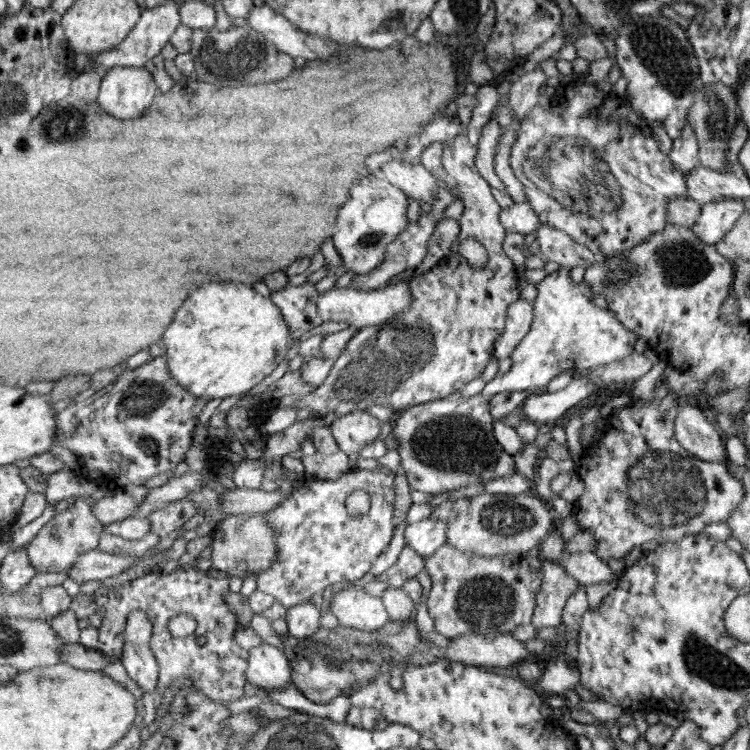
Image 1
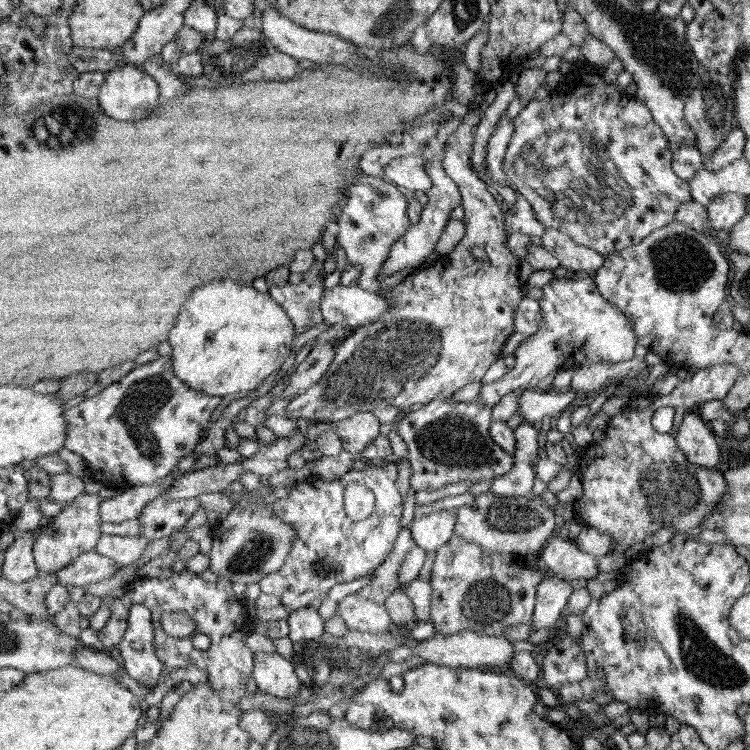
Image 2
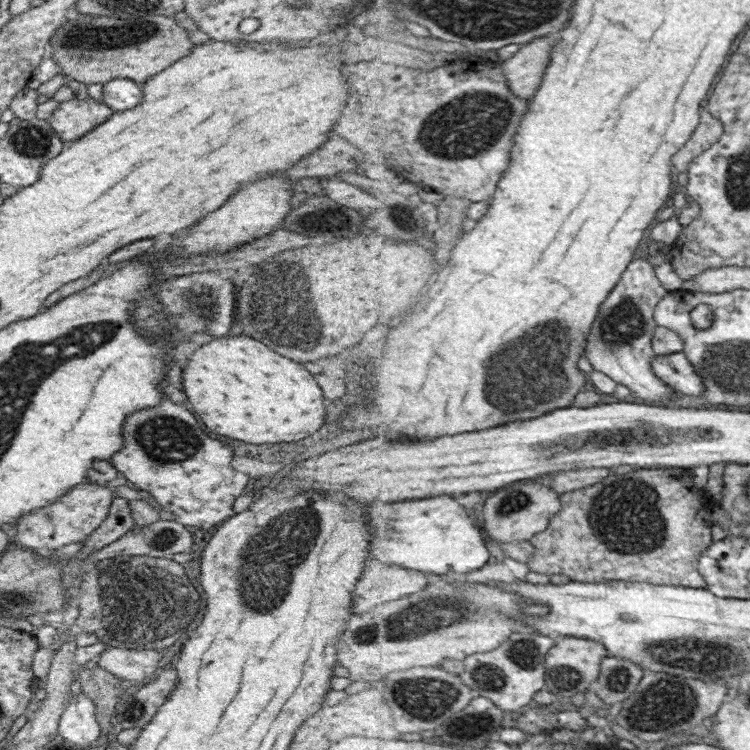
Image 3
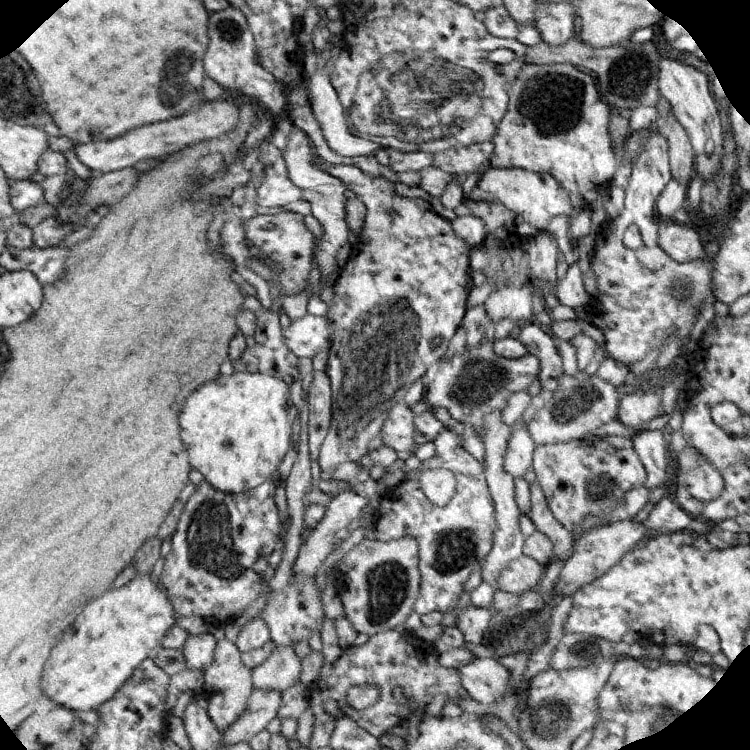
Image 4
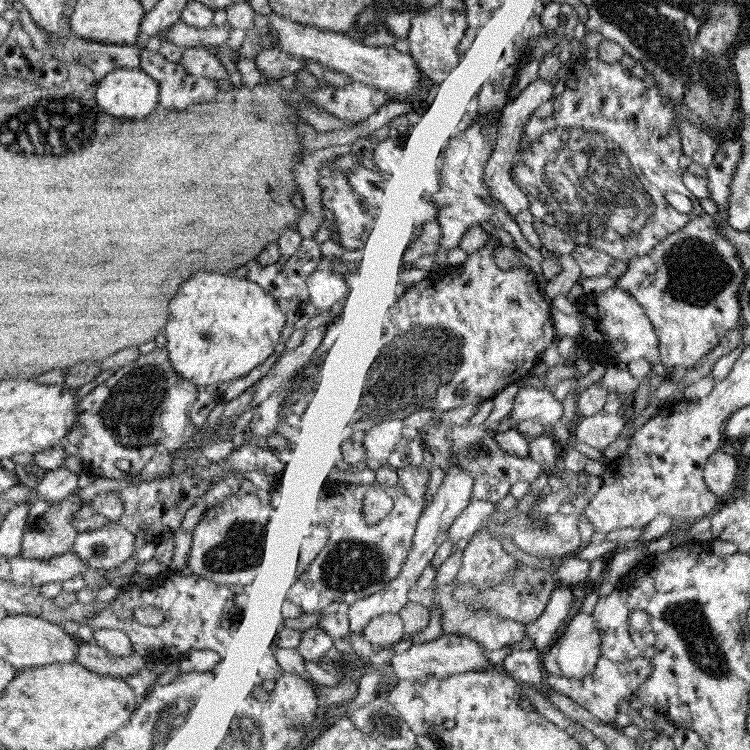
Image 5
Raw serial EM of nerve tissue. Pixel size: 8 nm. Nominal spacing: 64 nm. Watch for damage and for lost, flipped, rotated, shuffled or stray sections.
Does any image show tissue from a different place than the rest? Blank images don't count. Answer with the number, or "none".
3

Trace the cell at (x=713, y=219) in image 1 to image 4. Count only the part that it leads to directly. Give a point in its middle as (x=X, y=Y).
(x=556, y=20)

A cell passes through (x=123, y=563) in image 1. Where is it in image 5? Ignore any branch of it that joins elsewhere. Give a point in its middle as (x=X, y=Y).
(x=15, y=570)

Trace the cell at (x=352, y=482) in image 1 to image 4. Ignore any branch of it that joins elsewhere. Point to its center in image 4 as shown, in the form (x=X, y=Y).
(x=454, y=538)

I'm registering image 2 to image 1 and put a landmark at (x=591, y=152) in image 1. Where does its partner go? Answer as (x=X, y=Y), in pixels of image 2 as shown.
(x=591, y=152)

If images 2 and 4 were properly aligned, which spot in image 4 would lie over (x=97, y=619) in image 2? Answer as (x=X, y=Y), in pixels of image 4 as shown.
(x=300, y=737)

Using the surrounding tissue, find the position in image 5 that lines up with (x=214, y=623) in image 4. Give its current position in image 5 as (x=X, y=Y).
(x=83, y=470)

